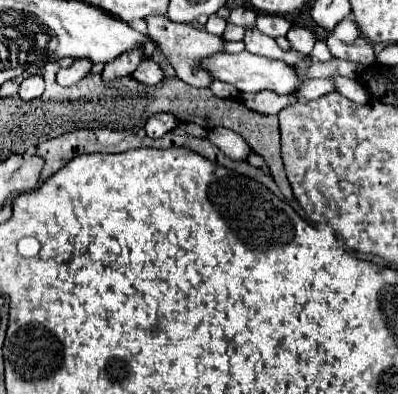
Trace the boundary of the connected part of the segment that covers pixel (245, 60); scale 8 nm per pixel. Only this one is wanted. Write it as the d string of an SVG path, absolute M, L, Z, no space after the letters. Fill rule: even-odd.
M243 50L239 54L229 54L229 52L211 54L211 56L203 58L199 62L199 66L207 74L211 74L213 80L227 82L227 84L235 86L243 94L255 94L255 92L261 92L261 90L273 90L277 94L287 94L289 96L295 90L295 86L299 86L299 82L301 82L289 64L275 62L271 58L263 58L263 56L257 56L257 54L251 54L247 50Z

